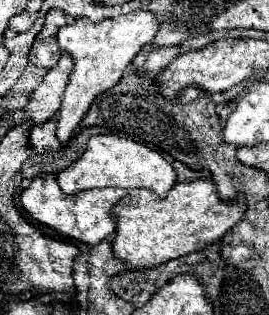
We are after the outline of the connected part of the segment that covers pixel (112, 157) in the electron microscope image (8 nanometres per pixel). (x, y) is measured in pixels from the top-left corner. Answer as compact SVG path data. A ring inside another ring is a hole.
M95 135L89 139L83 155L57 175L57 181L61 189L69 195L95 187L123 187L123 189L143 187L155 191L163 199L167 197L169 189L177 183L177 175L171 163L167 163L159 153L151 151L145 145L139 145L131 139L123 139L117 135Z

